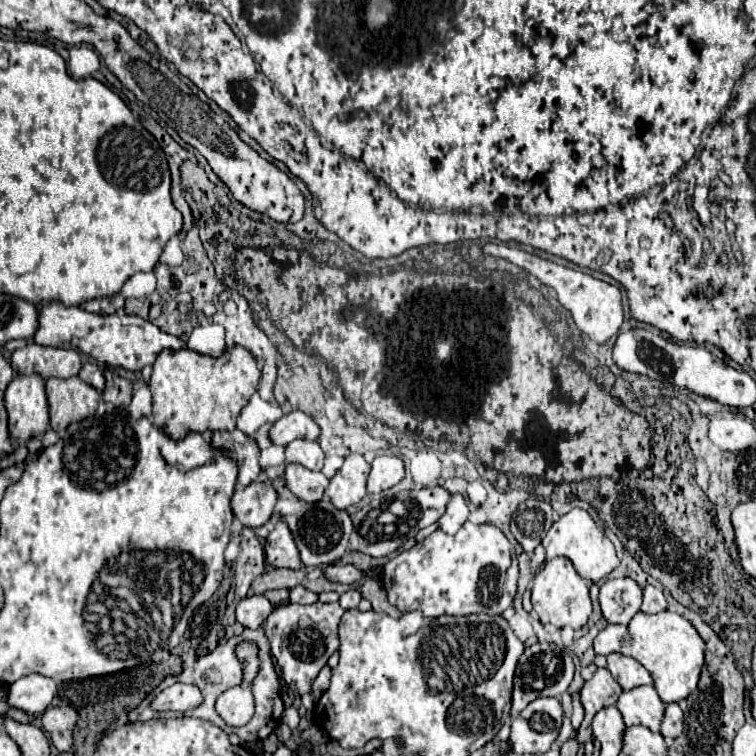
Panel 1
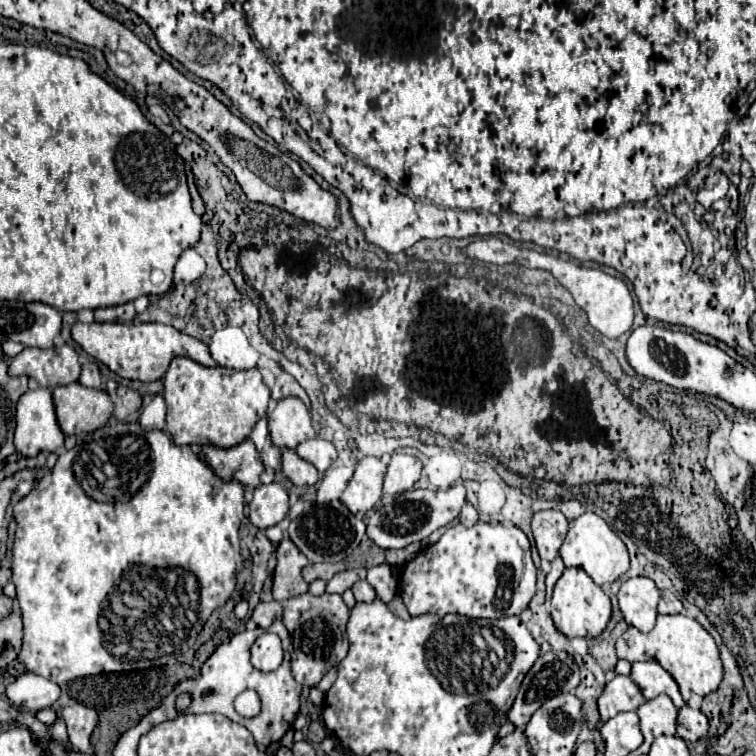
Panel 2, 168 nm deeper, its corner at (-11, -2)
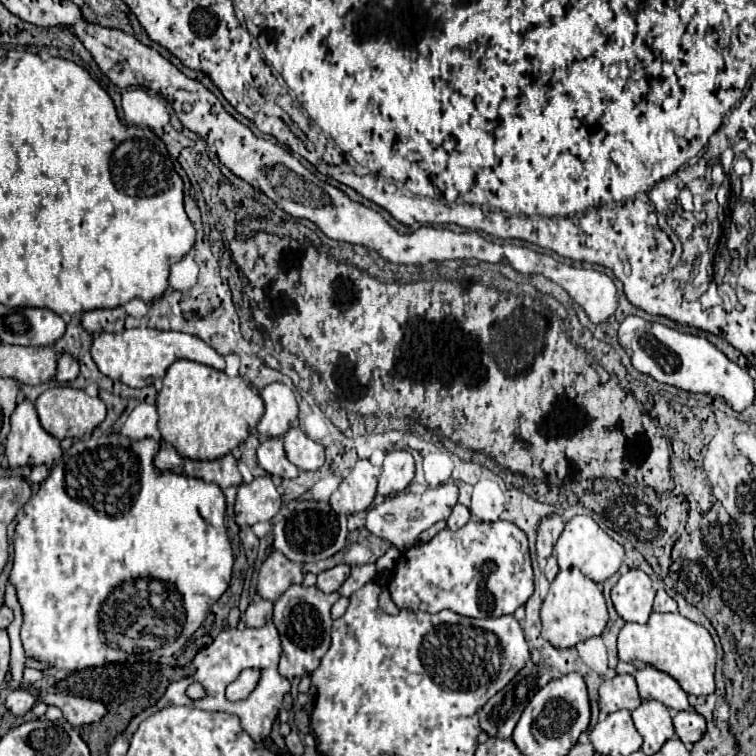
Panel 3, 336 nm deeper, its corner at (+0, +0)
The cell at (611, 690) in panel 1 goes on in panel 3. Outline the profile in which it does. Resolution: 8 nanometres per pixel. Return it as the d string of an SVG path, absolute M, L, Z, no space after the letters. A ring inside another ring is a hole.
M625 674L625 676L615 676L611 680L603 680L599 688L599 704L603 714L611 714L621 708L635 710L641 704L635 676Z

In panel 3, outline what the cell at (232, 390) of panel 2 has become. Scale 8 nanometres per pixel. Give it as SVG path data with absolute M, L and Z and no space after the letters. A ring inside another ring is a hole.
M177 360L163 378L163 388L157 396L157 412L161 438L183 458L217 460L245 444L265 410L257 390L241 376L231 378L211 366L193 360Z

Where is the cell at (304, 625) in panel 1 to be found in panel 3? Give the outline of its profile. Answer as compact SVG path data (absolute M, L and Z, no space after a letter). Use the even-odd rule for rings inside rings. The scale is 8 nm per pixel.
M291 586L277 602L273 610L273 624L279 630L281 644L283 644L283 656L279 662L279 672L287 680L301 678L305 674L311 674L317 664L321 662L321 656L329 650L331 644L331 606L339 598L339 592L325 594L317 586Z

